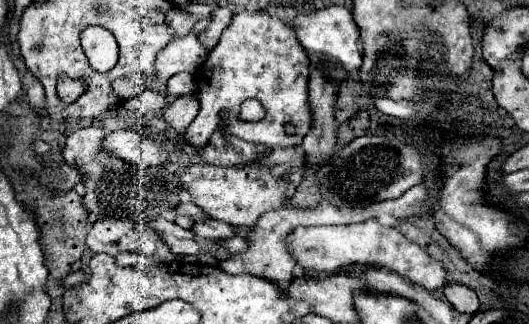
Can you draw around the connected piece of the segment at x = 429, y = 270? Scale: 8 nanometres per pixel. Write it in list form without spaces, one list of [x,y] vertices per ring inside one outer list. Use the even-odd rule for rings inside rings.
[[[367,220],[361,224],[347,224],[347,226],[313,226],[303,228],[297,226],[287,240],[289,254],[297,264],[305,270],[315,272],[333,272],[343,266],[351,264],[379,264],[395,270],[397,274],[413,280],[415,284],[427,288],[429,292],[439,290],[447,284],[445,270],[441,262],[433,260],[425,250],[421,250],[417,244],[409,242],[401,232],[389,226],[381,226],[375,220]]]

